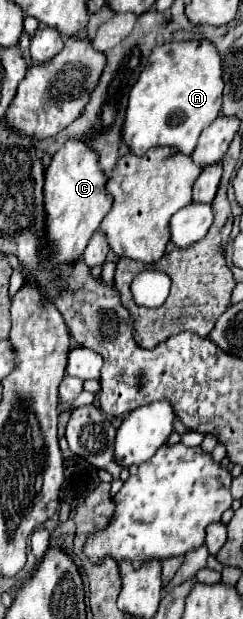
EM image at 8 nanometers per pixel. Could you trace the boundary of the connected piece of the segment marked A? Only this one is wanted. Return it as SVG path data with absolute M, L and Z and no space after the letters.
M170 42L152 50L148 64L130 90L124 142L138 156L154 146L174 146L184 154L192 154L200 132L220 116L222 88L222 58L212 42Z

